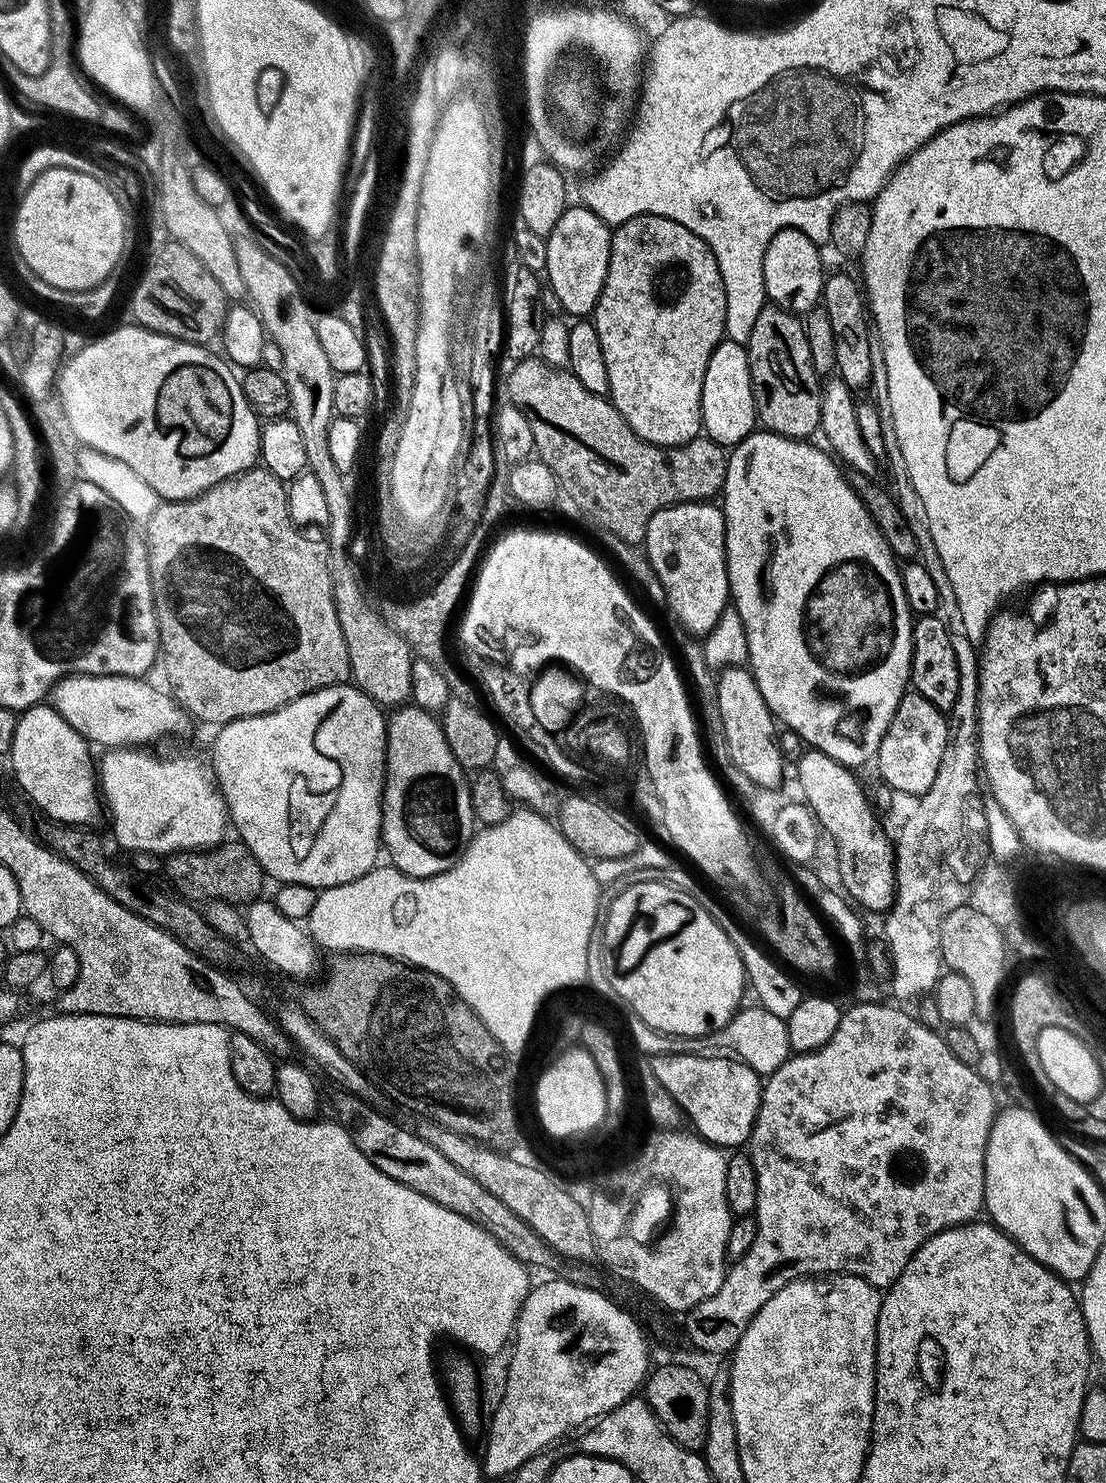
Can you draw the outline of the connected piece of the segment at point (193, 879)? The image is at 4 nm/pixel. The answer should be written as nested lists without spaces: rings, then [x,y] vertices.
[[[225,842],[215,848],[194,852],[174,852],[163,861],[171,887],[189,902],[221,900],[237,906],[247,906],[261,895],[266,881],[264,867],[250,854],[245,844]]]

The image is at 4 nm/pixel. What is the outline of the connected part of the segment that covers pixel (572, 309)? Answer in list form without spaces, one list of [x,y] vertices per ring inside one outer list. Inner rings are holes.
[[[569,206],[564,209],[558,226],[546,238],[547,287],[554,290],[560,299],[560,307],[572,318],[588,318],[596,311],[600,292],[604,290],[604,279],[608,273],[610,252],[612,251],[612,232],[609,225],[589,208]]]

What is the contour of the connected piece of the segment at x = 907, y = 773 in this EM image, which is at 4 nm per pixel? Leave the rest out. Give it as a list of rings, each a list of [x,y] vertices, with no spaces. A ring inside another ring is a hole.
[[[908,690],[898,702],[898,706],[894,710],[894,718],[890,718],[890,726],[882,738],[874,764],[875,767],[880,767],[881,778],[889,784],[887,787],[893,793],[896,791],[901,792],[904,796],[919,798],[926,790],[930,790],[930,786],[934,786],[934,777],[938,775],[938,765],[942,763],[942,754],[946,754],[947,745],[948,716],[939,712],[930,702],[926,702],[926,698],[922,698],[922,694],[918,694],[915,690]]]

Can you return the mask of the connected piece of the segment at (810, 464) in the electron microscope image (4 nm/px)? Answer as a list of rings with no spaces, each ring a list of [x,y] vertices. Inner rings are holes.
[[[753,430],[744,441],[735,445],[728,452],[728,469],[722,493],[722,507],[726,526],[730,600],[734,605],[734,611],[742,618],[746,632],[752,632],[752,628],[756,628],[756,624],[760,624],[760,620],[772,620],[772,624],[780,624],[780,632],[784,632],[784,636],[768,636],[768,632],[756,632],[756,636],[752,636],[748,648],[756,648],[756,640],[792,640],[792,636],[796,636],[796,640],[800,640],[800,632],[796,632],[796,624],[800,624],[800,604],[804,604],[804,596],[808,596],[808,588],[812,588],[812,584],[816,584],[816,576],[820,576],[820,572],[824,572],[824,568],[828,568],[828,564],[836,564],[836,560],[848,560],[848,556],[864,556],[864,560],[872,560],[872,564],[876,564],[876,568],[880,568],[880,576],[884,576],[884,580],[888,580],[888,584],[892,584],[892,596],[900,596],[902,582],[897,557],[893,556],[887,542],[882,538],[882,534],[876,529],[876,524],[870,518],[866,506],[862,506],[849,477],[840,473],[841,465],[827,451],[825,452],[820,448],[815,448],[812,442],[792,440],[788,436],[779,436],[767,430]]]

